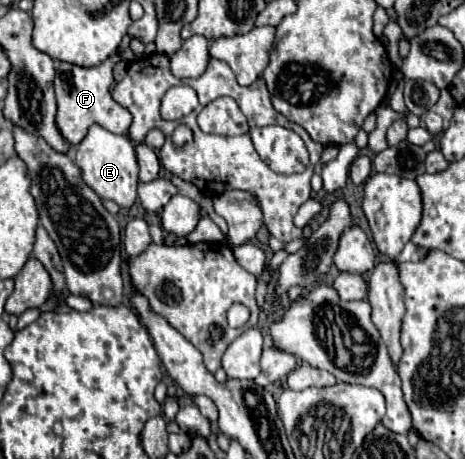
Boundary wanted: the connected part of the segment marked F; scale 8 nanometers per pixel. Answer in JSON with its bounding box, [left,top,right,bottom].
[55,35,131,147]

